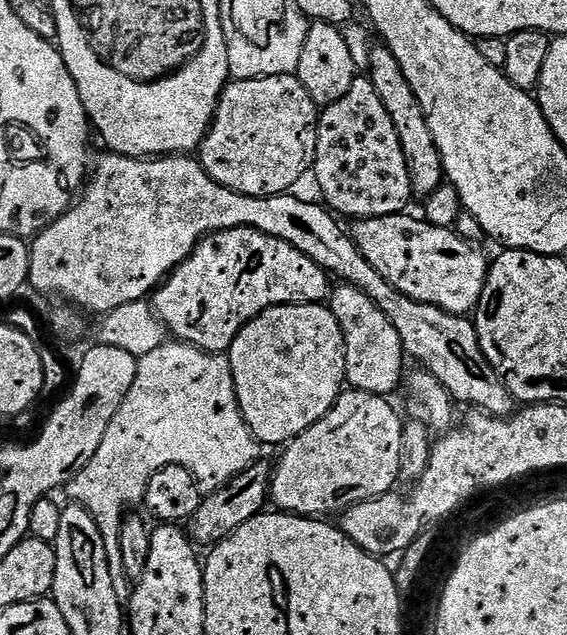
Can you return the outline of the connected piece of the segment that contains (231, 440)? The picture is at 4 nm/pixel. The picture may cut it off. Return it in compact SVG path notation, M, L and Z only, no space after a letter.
M165 341L139 358L136 381L132 381L128 397L124 397L120 409L116 409L116 417L112 417L112 425L108 425L108 433L104 433L96 457L92 457L92 461L88 461L88 465L84 465L84 469L77 472L64 488L65 494L70 494L74 498L71 500L91 515L96 521L96 529L100 529L100 537L104 537L104 553L108 553L112 589L116 589L116 597L122 604L129 604L132 590L132 580L124 573L124 561L120 561L122 520L131 509L137 508L134 506L142 503L152 473L168 465L180 465L192 473L203 496L207 496L259 462L258 450L258 438L248 429L242 416L230 361L225 354L201 351L199 347L181 341Z

